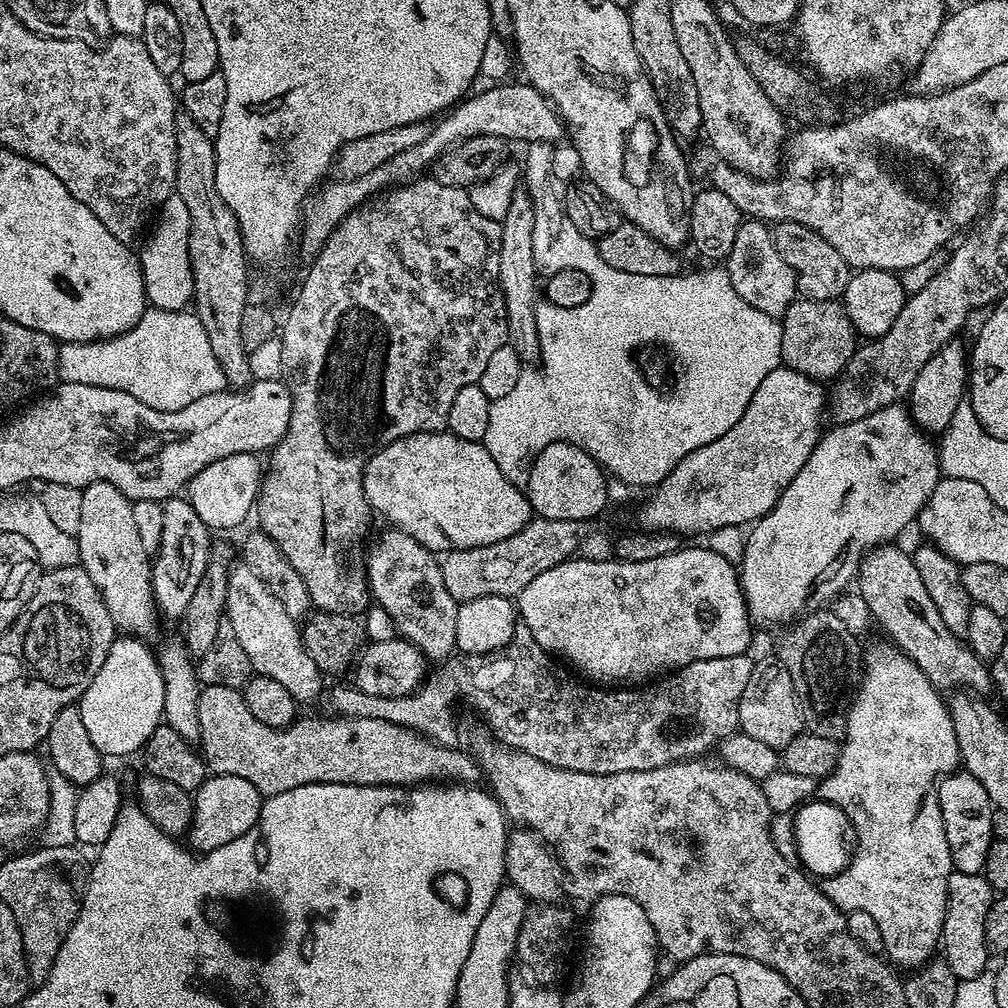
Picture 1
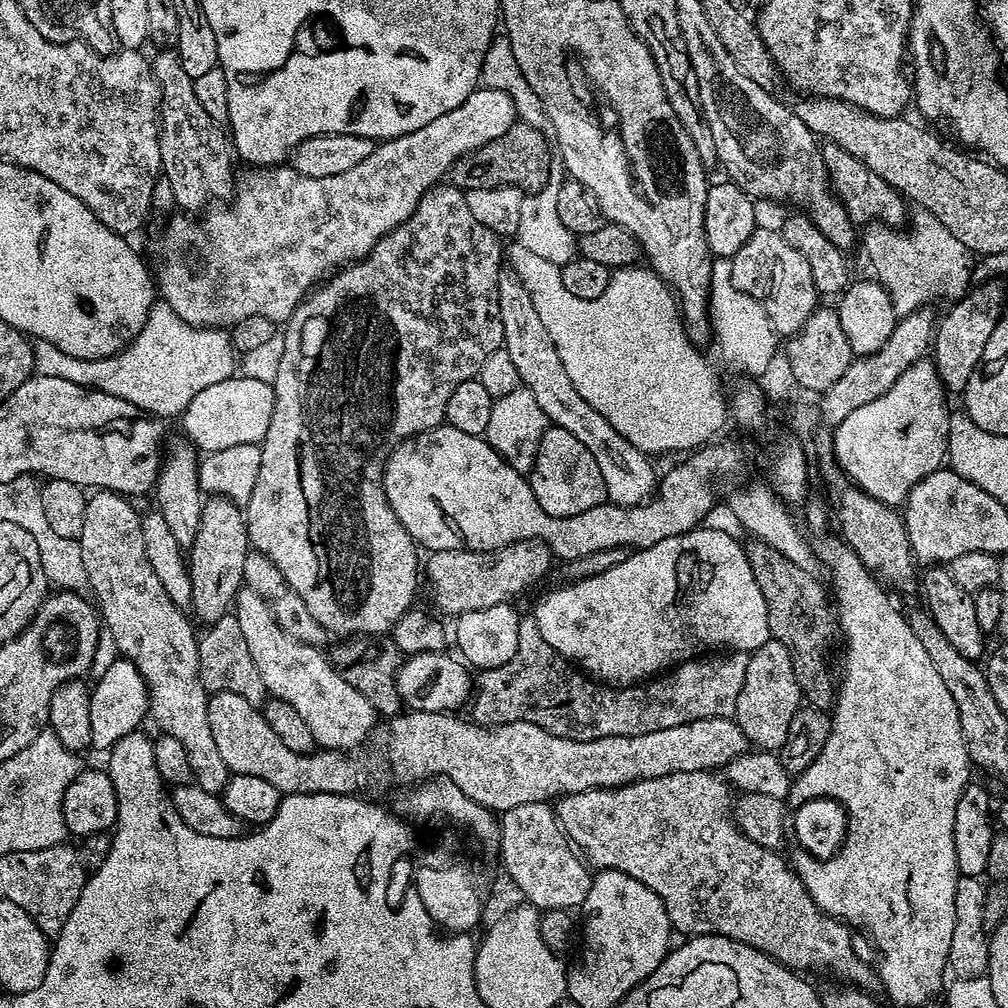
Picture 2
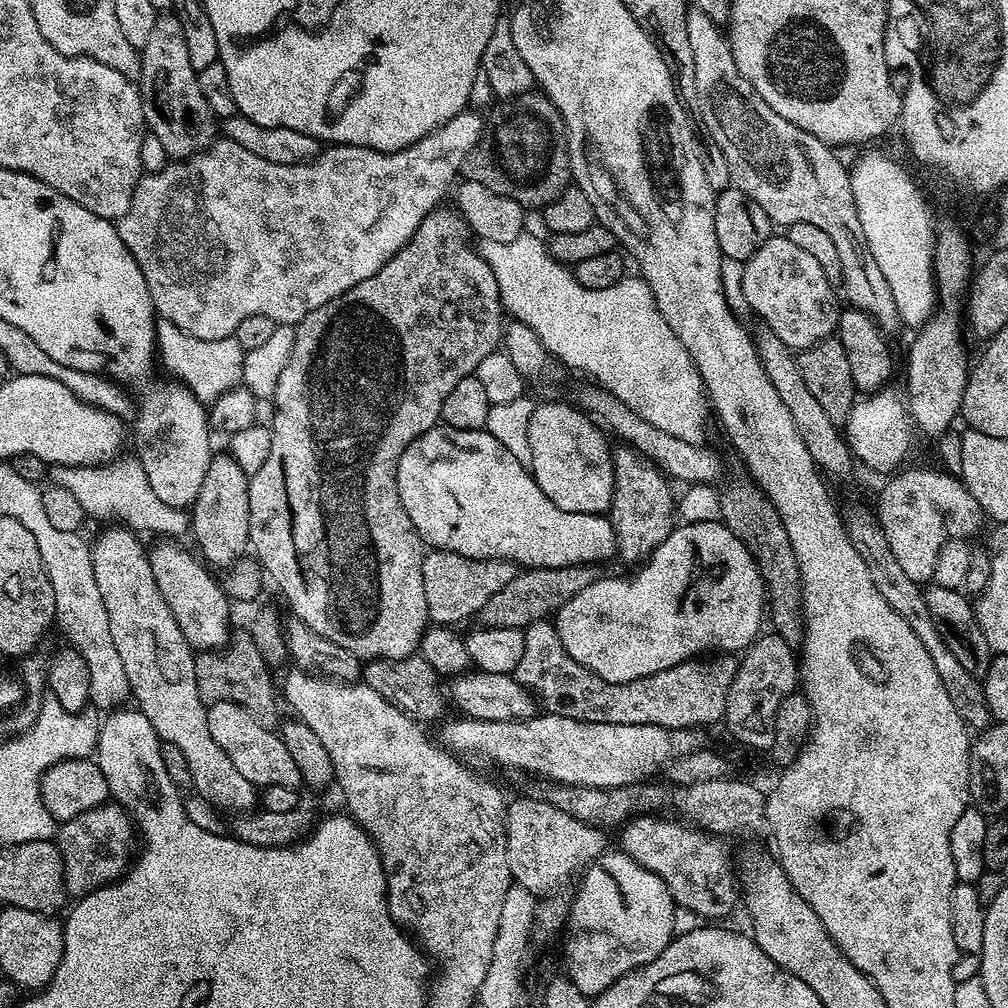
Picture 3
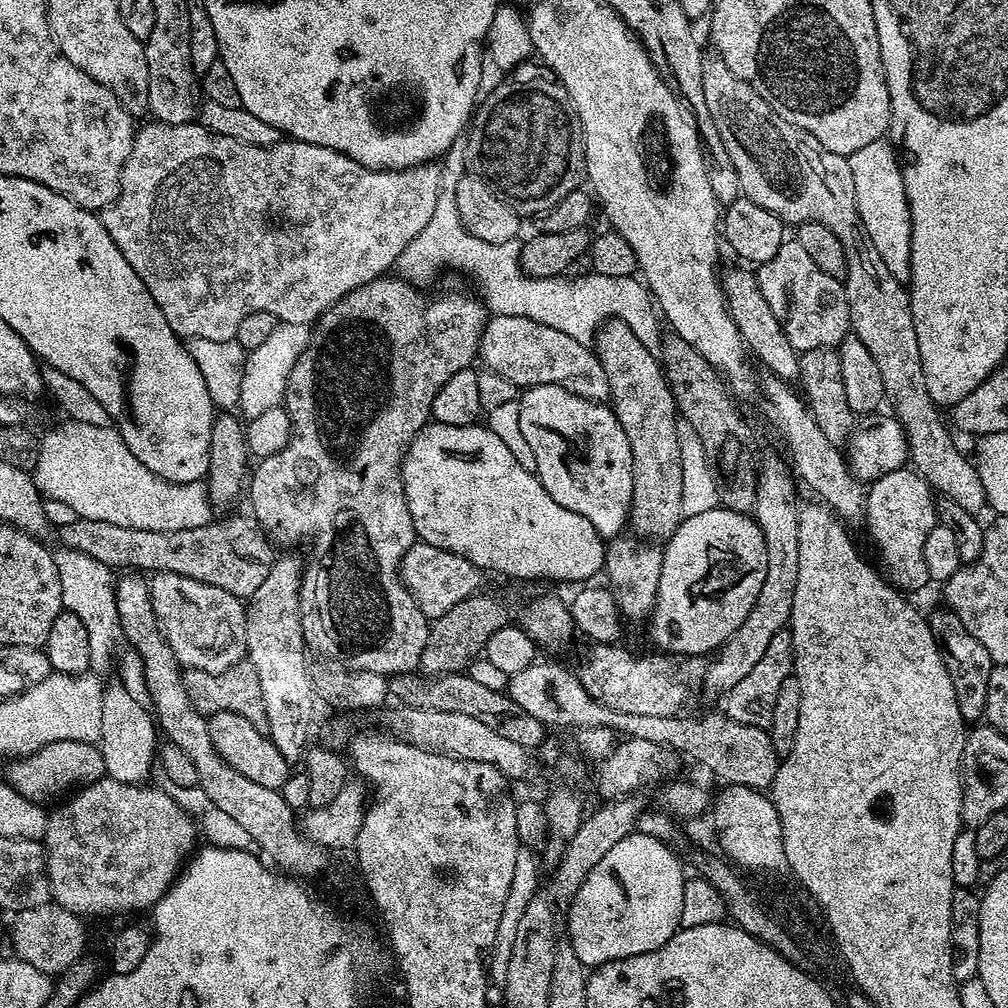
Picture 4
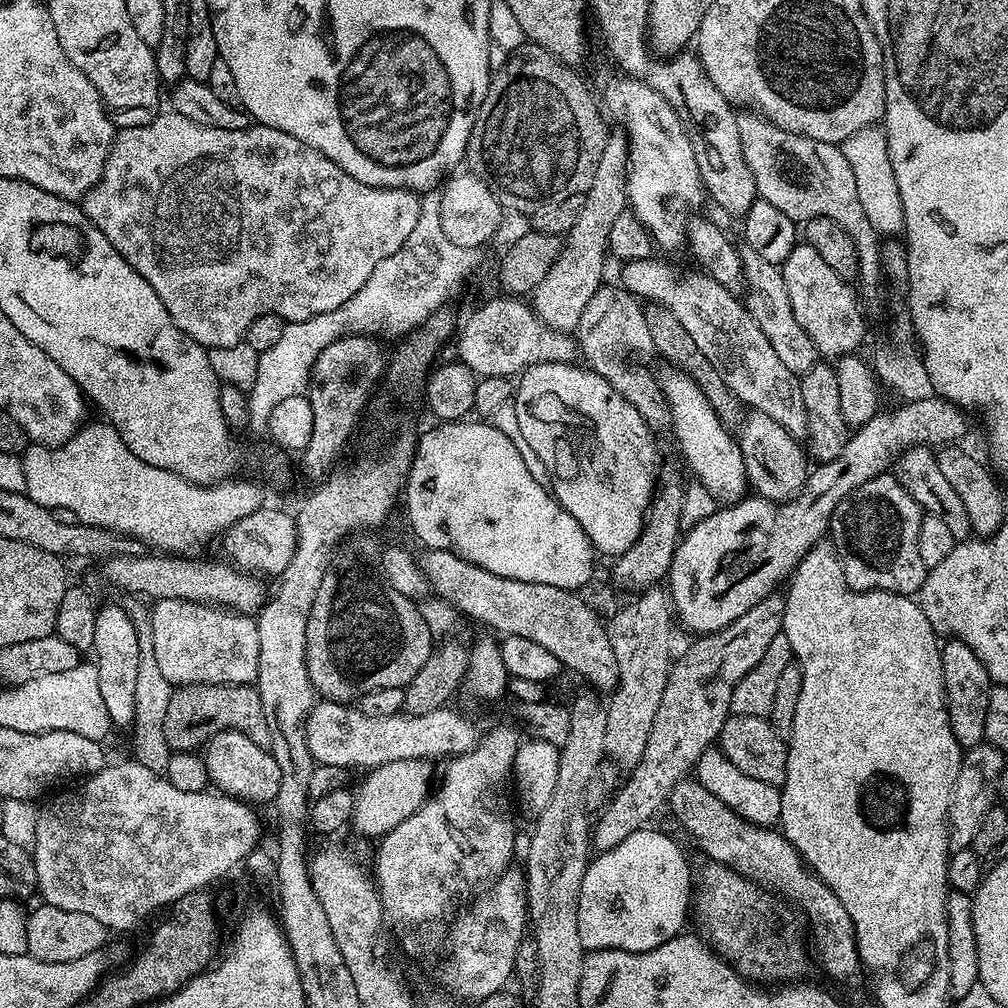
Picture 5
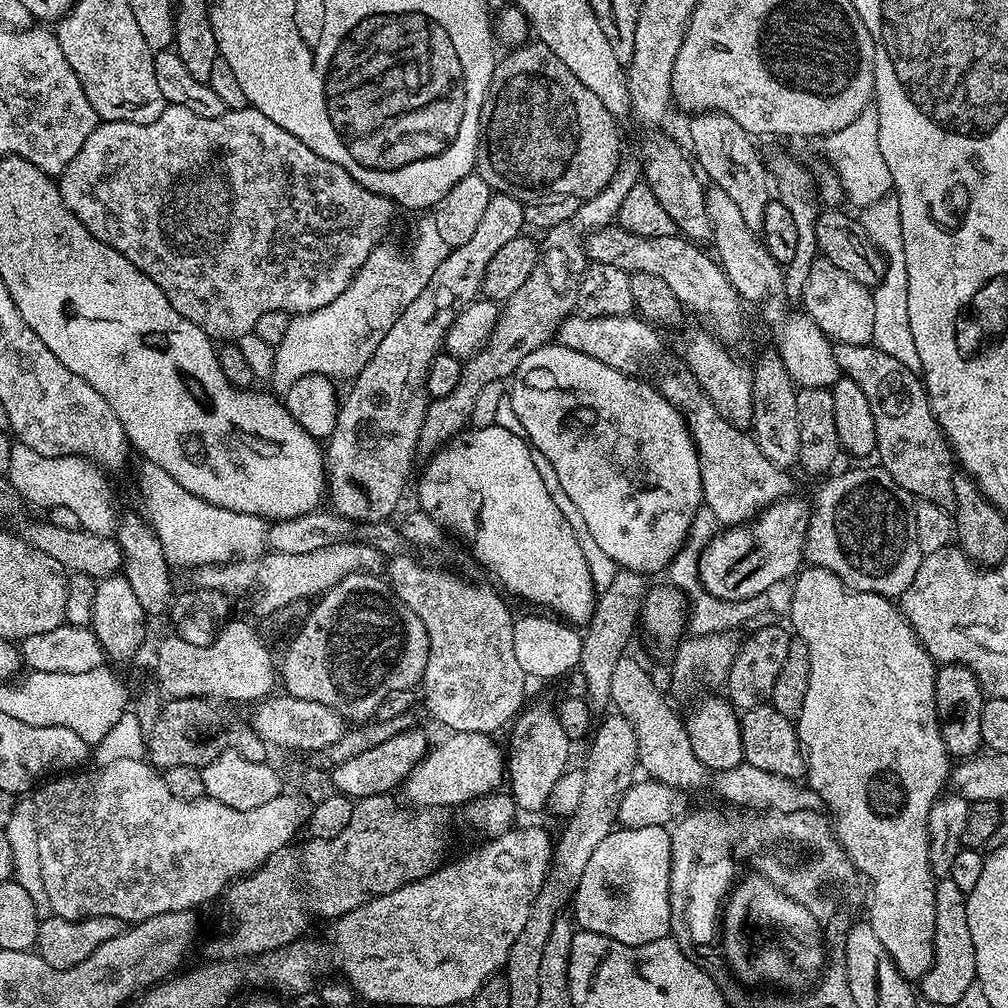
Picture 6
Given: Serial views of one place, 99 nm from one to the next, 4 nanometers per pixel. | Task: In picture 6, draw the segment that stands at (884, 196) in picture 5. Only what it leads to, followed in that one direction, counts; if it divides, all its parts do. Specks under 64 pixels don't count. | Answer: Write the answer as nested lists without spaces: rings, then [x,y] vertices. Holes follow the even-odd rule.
[[[869,106],[850,122],[850,126],[842,126],[834,134],[823,137],[824,156],[840,185],[844,190],[847,203],[856,204],[857,209],[878,202],[883,196],[893,191],[890,166],[886,166],[886,158],[882,158],[882,150],[878,146],[878,114],[875,107]]]

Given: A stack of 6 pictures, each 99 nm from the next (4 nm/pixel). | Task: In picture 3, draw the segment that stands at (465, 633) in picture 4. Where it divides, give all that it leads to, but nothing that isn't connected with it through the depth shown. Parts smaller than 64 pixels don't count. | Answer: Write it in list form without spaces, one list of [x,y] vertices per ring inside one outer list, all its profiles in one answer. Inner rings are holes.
[[[575,564],[566,567],[538,567],[519,571],[514,579],[494,594],[478,613],[479,623],[487,628],[525,629],[536,620],[547,619],[577,592],[592,585],[601,577],[594,564]]]

